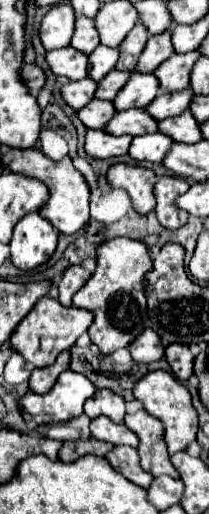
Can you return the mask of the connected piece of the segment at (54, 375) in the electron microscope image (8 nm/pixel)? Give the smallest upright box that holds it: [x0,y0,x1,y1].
[30,351,70,393]

